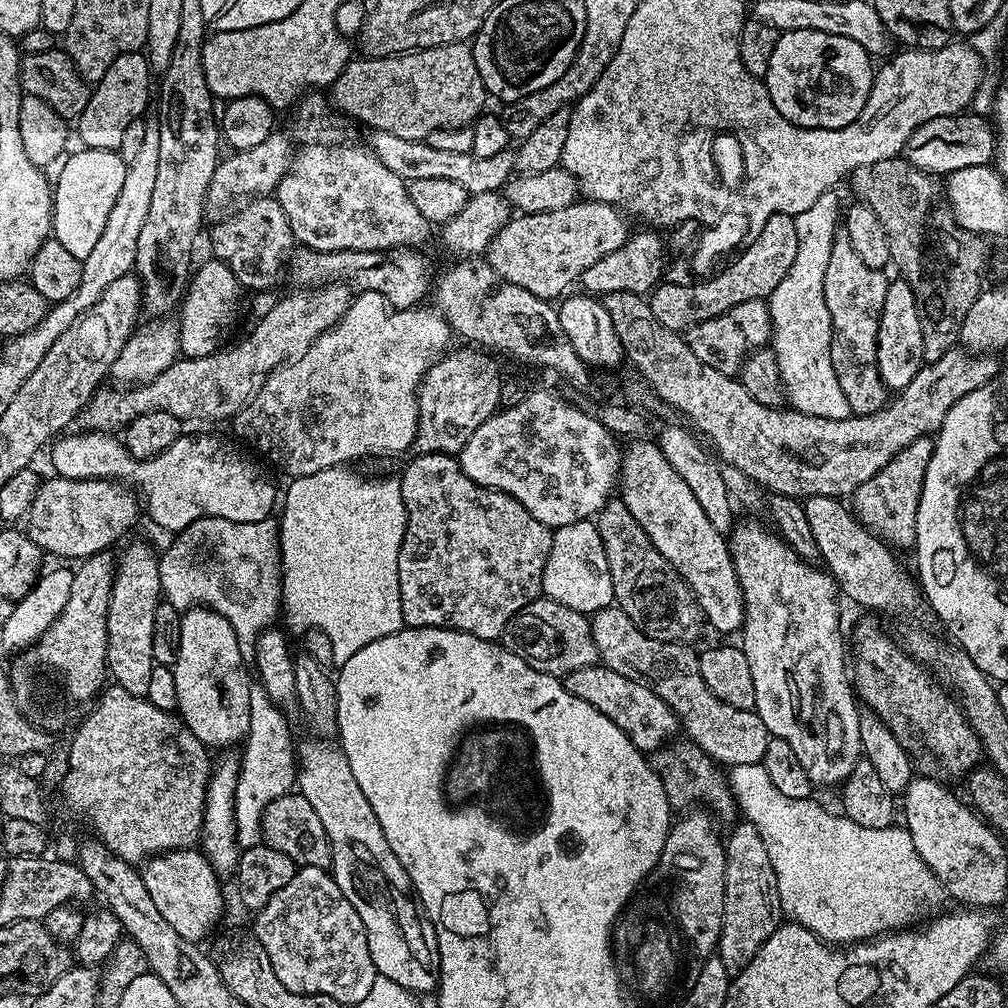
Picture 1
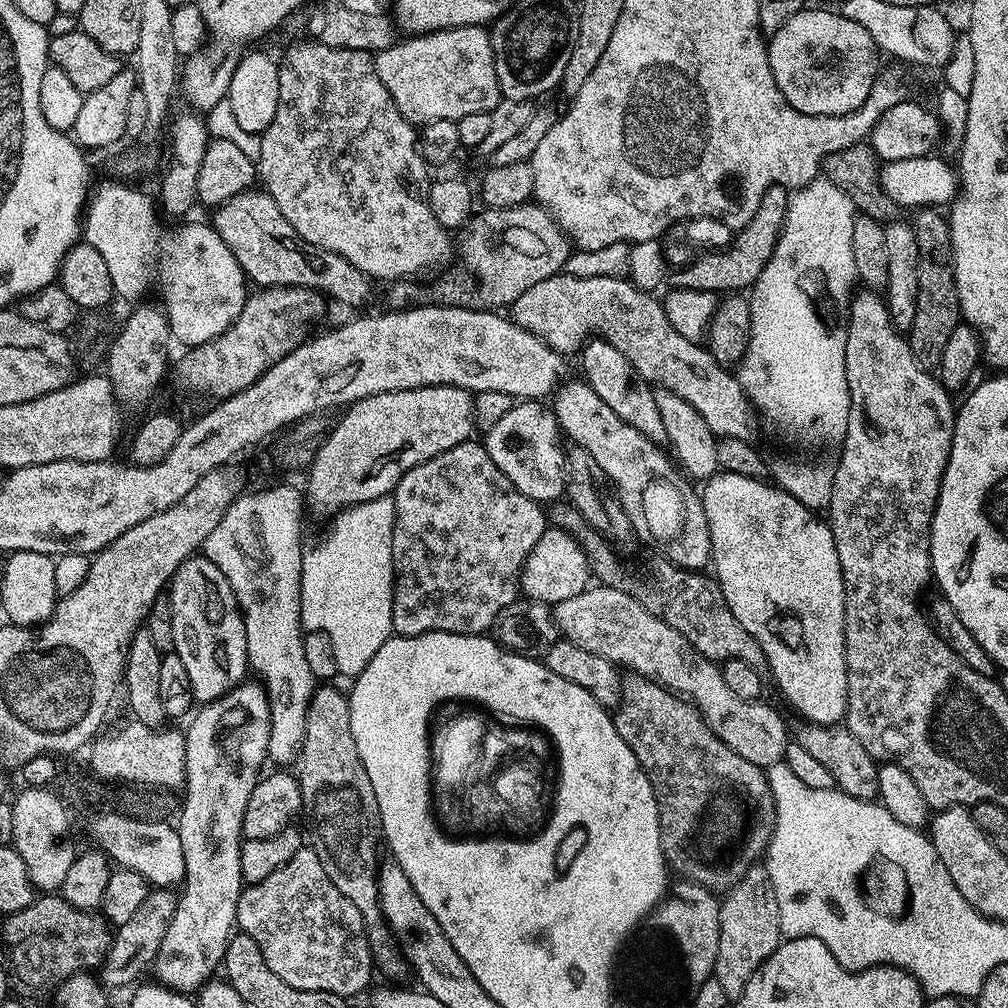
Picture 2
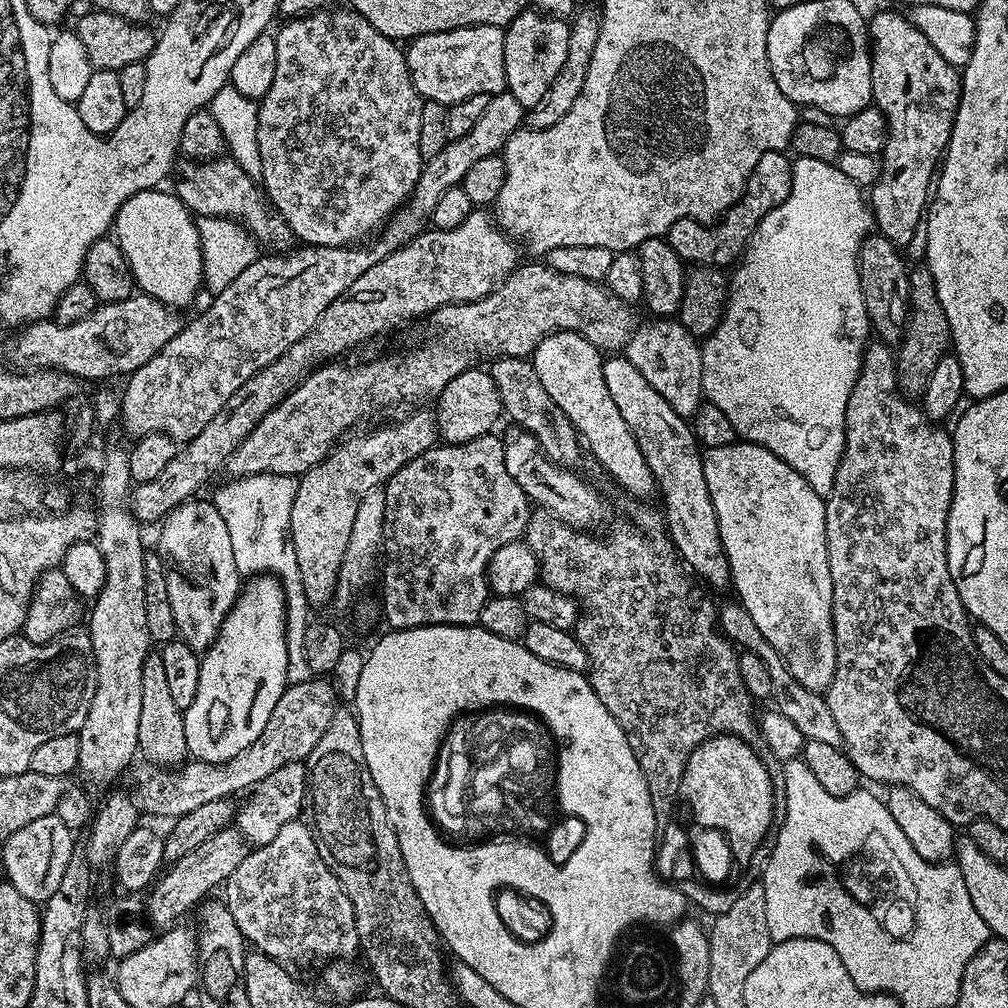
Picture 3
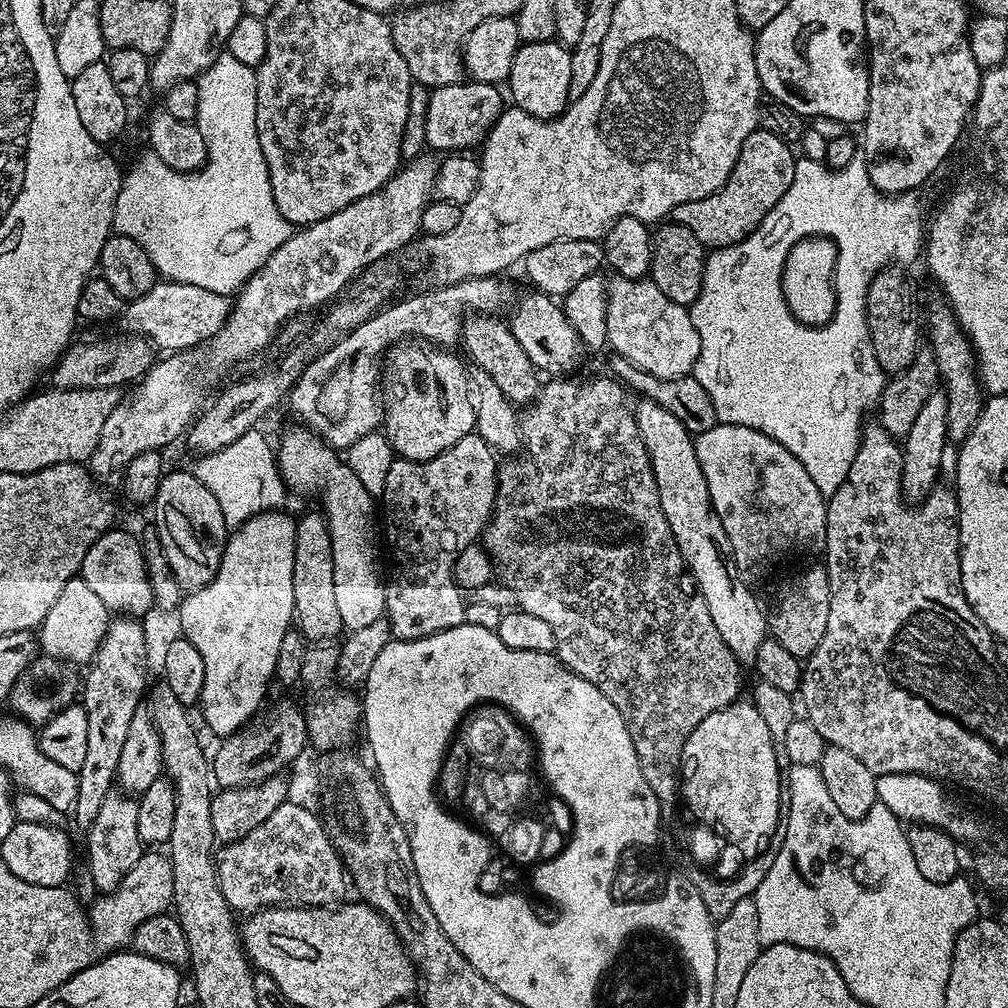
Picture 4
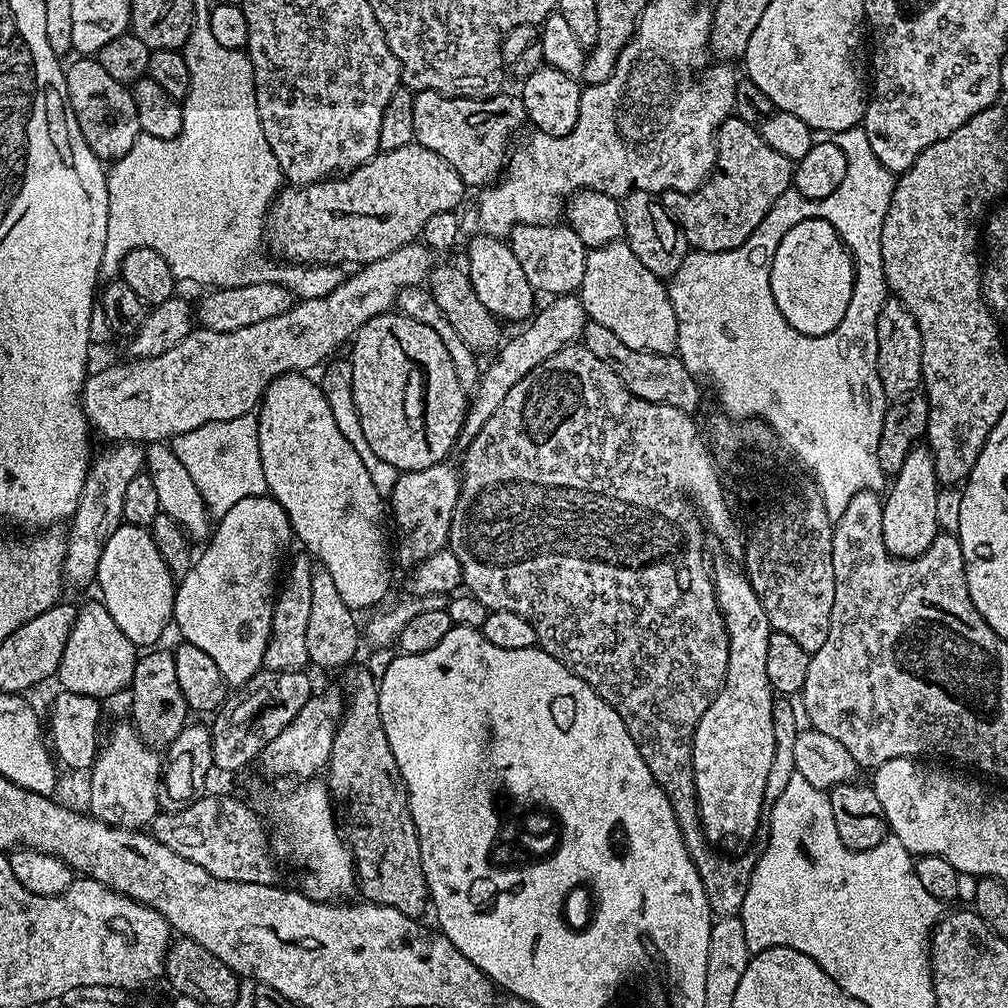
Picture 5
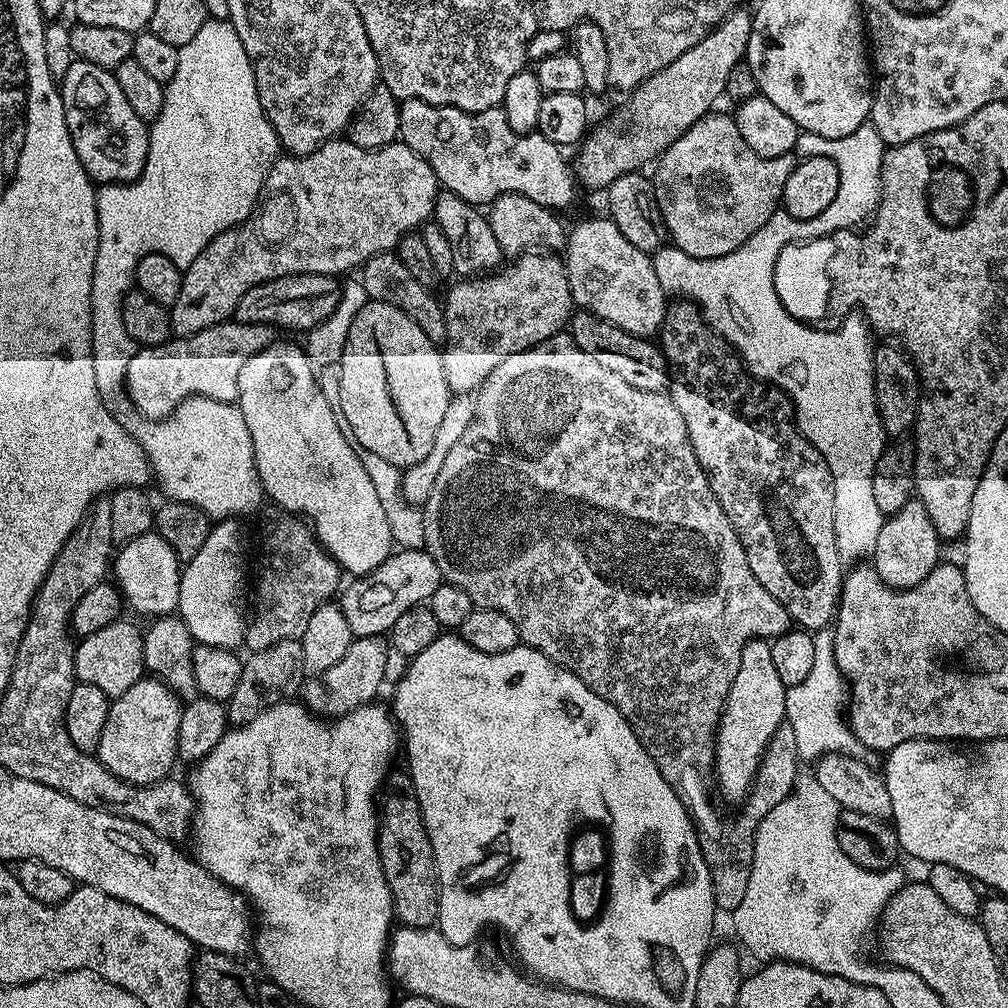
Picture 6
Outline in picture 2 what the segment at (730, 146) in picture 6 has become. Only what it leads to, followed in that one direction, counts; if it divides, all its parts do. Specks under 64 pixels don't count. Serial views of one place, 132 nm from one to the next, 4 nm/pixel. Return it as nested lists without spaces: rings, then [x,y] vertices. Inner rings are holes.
[[[782,187],[768,188],[754,214],[747,217],[744,229],[735,233],[730,246],[723,250],[708,250],[700,256],[685,272],[680,272],[674,281],[677,288],[689,288],[702,292],[715,292],[717,294],[740,294],[751,289],[758,274],[770,262],[774,254],[774,246],[780,237],[780,227],[784,225],[784,215],[788,209],[789,189]]]

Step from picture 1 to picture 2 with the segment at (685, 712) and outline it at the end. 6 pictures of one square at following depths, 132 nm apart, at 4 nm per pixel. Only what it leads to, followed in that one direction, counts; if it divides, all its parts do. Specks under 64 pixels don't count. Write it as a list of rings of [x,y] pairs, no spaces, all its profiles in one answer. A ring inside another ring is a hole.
[[[594,584],[580,594],[566,598],[553,605],[553,616],[557,631],[563,639],[572,641],[576,646],[587,650],[590,654],[606,658],[617,667],[630,668],[630,672],[642,676],[651,683],[656,683],[669,692],[690,699],[700,712],[713,734],[737,756],[746,758],[748,762],[767,769],[783,761],[785,750],[790,743],[790,730],[786,728],[783,718],[763,701],[743,700],[738,694],[726,688],[726,680],[722,678],[721,667],[715,662],[697,656],[688,643],[665,620],[654,615],[635,596],[621,588]]]

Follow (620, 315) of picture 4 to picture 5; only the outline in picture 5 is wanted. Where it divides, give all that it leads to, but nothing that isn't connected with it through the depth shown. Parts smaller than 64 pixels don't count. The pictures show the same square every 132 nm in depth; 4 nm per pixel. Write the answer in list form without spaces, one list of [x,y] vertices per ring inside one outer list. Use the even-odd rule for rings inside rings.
[[[627,242],[607,244],[589,251],[586,274],[582,274],[578,295],[588,319],[607,326],[630,346],[630,350],[663,356],[676,352],[678,322],[674,318],[674,306],[670,306],[665,281],[650,274],[650,270],[634,258],[634,250],[630,250]]]

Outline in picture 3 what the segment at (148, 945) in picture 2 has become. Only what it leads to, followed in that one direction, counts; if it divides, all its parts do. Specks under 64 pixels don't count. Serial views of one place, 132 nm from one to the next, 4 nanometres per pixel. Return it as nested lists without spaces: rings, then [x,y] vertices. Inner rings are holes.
[[[229,826],[218,830],[198,850],[190,850],[182,858],[178,858],[171,865],[172,868],[163,873],[152,884],[148,896],[148,913],[146,919],[153,929],[167,930],[180,920],[188,911],[195,909],[209,894],[221,887],[238,870],[242,858],[246,858],[250,851],[250,845],[240,833],[239,827]]]

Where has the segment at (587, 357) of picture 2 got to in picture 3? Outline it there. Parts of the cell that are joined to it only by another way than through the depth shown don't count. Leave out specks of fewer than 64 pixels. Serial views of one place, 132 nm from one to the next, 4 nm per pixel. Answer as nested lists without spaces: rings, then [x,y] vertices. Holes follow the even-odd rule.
[[[627,355],[609,356],[612,357],[604,360],[602,378],[606,378],[606,390],[610,390],[610,398],[614,398],[618,414],[626,418],[626,426],[632,428],[642,450],[642,458],[646,458],[646,466],[650,466],[654,474],[658,496],[664,499],[662,516],[673,548],[679,559],[683,563],[685,560],[698,575],[705,576],[716,588],[727,589],[732,583],[732,571],[722,546],[714,502],[710,502],[710,490],[706,486],[702,448],[691,423],[679,416],[674,406],[670,406],[670,402],[666,402],[666,398],[662,398],[662,394],[658,394],[646,378],[642,378],[642,370],[638,370]]]

